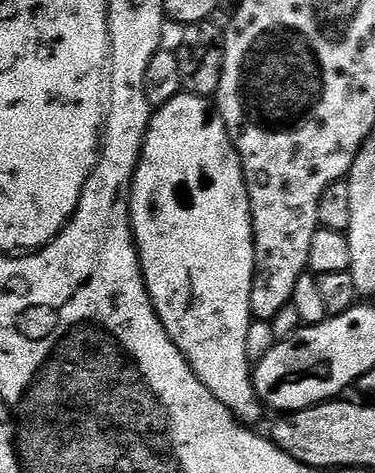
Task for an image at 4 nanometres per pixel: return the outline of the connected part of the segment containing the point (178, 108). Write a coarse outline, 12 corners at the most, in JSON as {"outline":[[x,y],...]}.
{"outline":[[207,97],[155,110],[132,235],[162,327],[249,427],[256,248]]}

